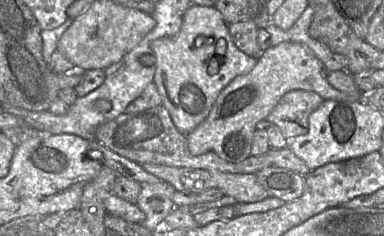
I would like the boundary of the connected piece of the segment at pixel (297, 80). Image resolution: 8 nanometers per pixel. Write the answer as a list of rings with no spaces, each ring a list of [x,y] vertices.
[[[282,42],[270,46],[250,72],[237,76],[223,88],[206,119],[186,135],[189,152],[194,156],[213,152],[232,163],[245,160],[251,155],[256,124],[266,119],[280,98],[293,90],[312,91],[324,100],[357,101],[332,87],[324,77],[324,70],[323,62],[303,44]]]

